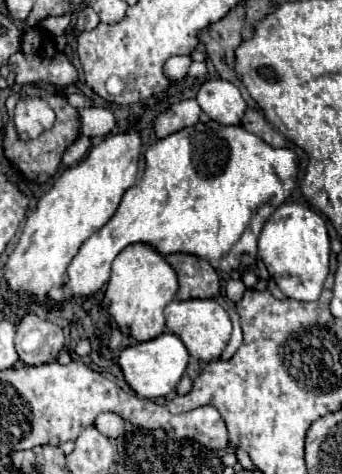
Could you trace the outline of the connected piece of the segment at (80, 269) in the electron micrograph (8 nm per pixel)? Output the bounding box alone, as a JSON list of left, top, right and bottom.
[49,121,297,303]

